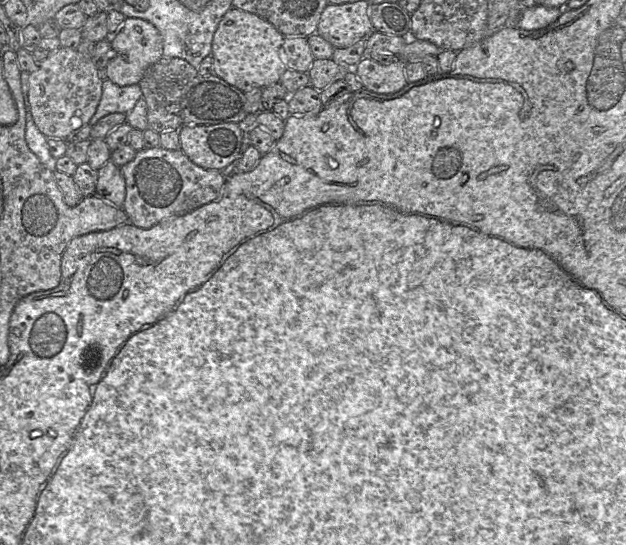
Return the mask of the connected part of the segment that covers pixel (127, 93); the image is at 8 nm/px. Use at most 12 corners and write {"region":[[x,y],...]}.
{"region":[[104,79],[88,125],[111,113],[127,114],[142,96],[139,84]]}

